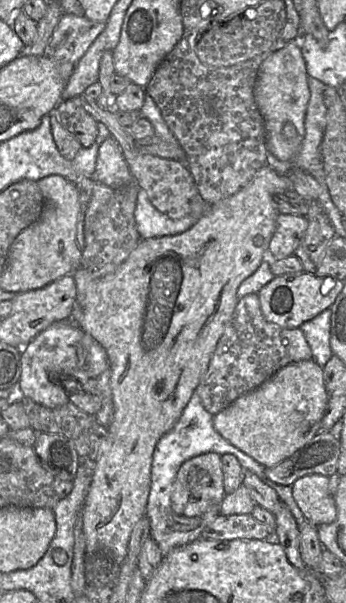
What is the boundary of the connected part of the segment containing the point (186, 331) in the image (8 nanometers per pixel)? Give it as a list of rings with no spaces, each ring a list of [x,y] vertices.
[[[264,165],[253,179],[240,191],[213,205],[208,205],[205,213],[189,230],[158,238],[141,239],[127,259],[113,272],[105,276],[94,276],[91,272],[78,267],[71,275],[76,286],[76,298],[70,320],[85,333],[91,335],[106,351],[110,364],[109,385],[112,392],[114,415],[107,428],[107,435],[100,446],[100,456],[93,463],[91,483],[85,496],[80,512],[82,530],[86,542],[86,553],[97,552],[108,554],[113,561],[121,565],[128,551],[128,543],[136,523],[145,516],[151,485],[151,468],[153,453],[159,439],[169,432],[179,420],[192,394],[208,369],[211,358],[216,350],[238,302],[238,289],[241,283],[251,276],[268,257],[270,241],[276,231],[279,211],[275,196],[293,189],[289,175],[280,175],[268,165]]]

